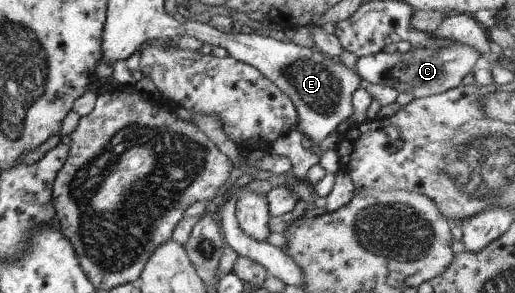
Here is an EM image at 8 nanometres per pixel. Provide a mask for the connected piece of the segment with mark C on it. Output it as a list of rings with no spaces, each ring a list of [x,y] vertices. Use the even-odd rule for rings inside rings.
[[[453,44],[443,47],[443,49],[435,48],[434,50],[432,48],[413,47],[413,51],[401,54],[397,51],[392,54],[377,52],[373,55],[358,57],[355,61],[355,71],[361,80],[365,80],[369,84],[389,86],[397,90],[398,93],[411,92],[415,98],[420,98],[429,94],[444,92],[461,84],[462,77],[472,72],[473,65],[479,54],[480,51],[476,51],[471,46],[465,44]]]

